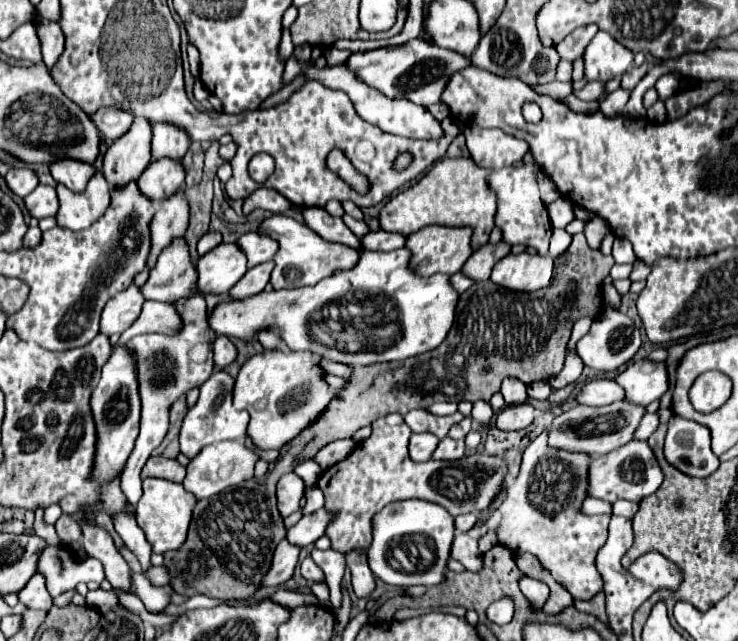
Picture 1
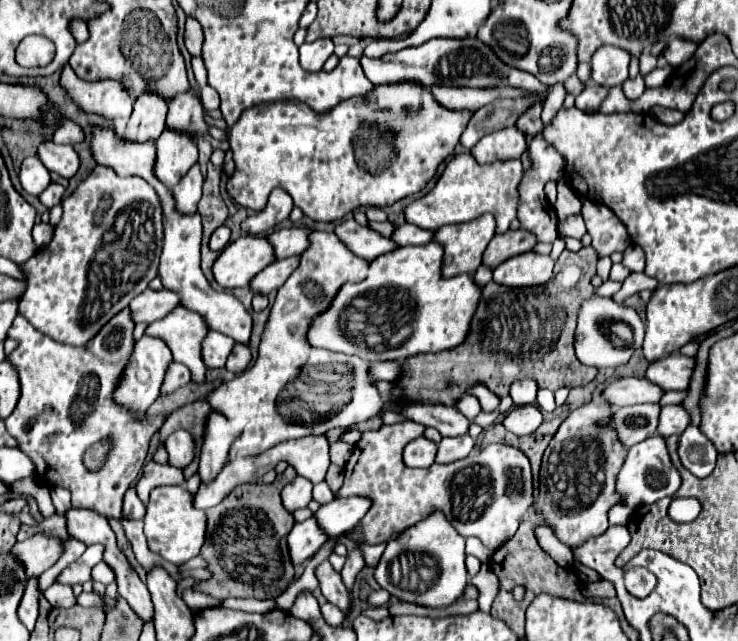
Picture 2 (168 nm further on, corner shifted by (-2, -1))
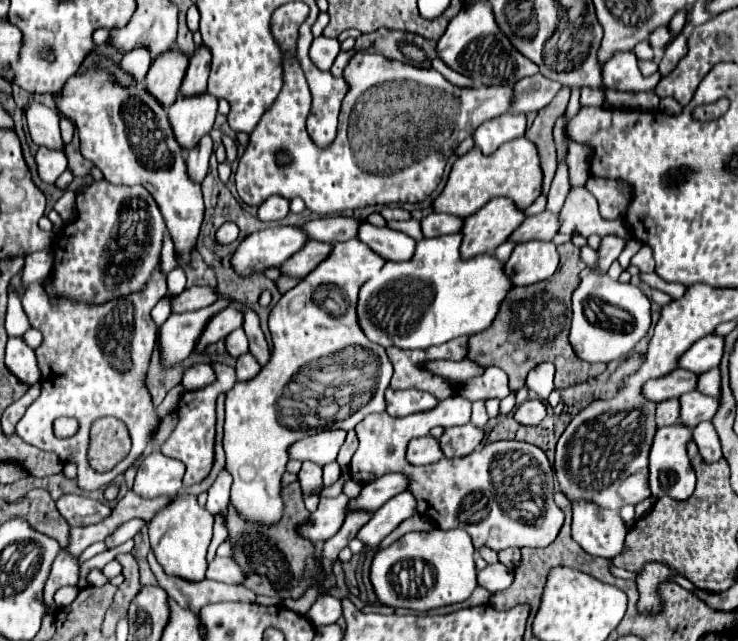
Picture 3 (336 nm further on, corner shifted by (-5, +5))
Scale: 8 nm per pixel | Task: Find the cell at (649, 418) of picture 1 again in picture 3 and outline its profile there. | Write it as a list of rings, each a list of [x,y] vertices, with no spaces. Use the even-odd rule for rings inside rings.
[[[690,391],[680,397],[680,421],[684,425],[698,425],[702,421],[712,421],[714,413],[718,411],[718,399],[704,395],[700,391]]]

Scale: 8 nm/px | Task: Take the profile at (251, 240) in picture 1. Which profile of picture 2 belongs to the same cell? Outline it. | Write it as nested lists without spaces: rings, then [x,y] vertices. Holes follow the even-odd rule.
[[[291,227],[291,229],[277,229],[265,235],[273,247],[275,259],[285,259],[291,255],[299,255],[307,247],[307,233],[305,227]]]

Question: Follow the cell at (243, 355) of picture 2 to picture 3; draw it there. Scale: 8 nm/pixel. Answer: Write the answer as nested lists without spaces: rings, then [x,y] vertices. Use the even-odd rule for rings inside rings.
[[[246,353],[246,355],[238,357],[238,363],[236,363],[236,379],[238,381],[248,381],[248,379],[256,377],[260,373],[260,369],[262,367],[258,365],[258,361],[250,353]]]

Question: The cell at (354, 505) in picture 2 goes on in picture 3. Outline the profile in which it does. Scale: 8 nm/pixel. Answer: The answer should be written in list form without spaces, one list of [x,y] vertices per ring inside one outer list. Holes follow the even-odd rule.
[[[386,473],[384,477],[378,477],[362,487],[362,495],[350,501],[350,511],[352,509],[376,511],[394,495],[406,491],[408,485],[410,485],[410,479],[404,473]]]

